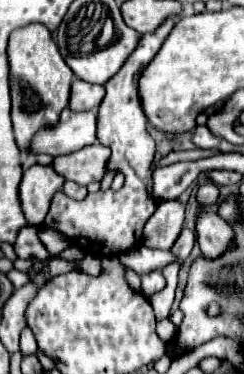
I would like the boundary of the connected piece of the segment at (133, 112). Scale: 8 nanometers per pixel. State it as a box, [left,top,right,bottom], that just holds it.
[43,19,177,255]

